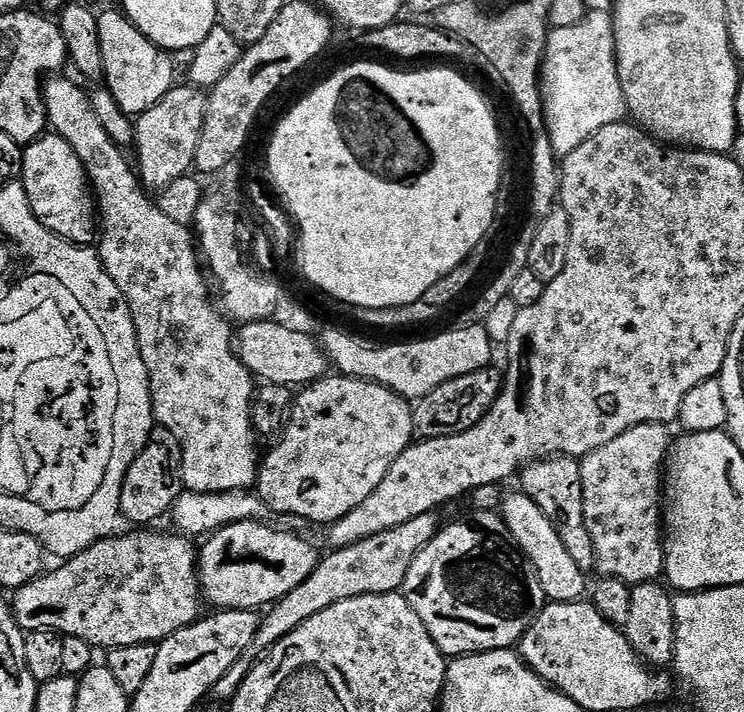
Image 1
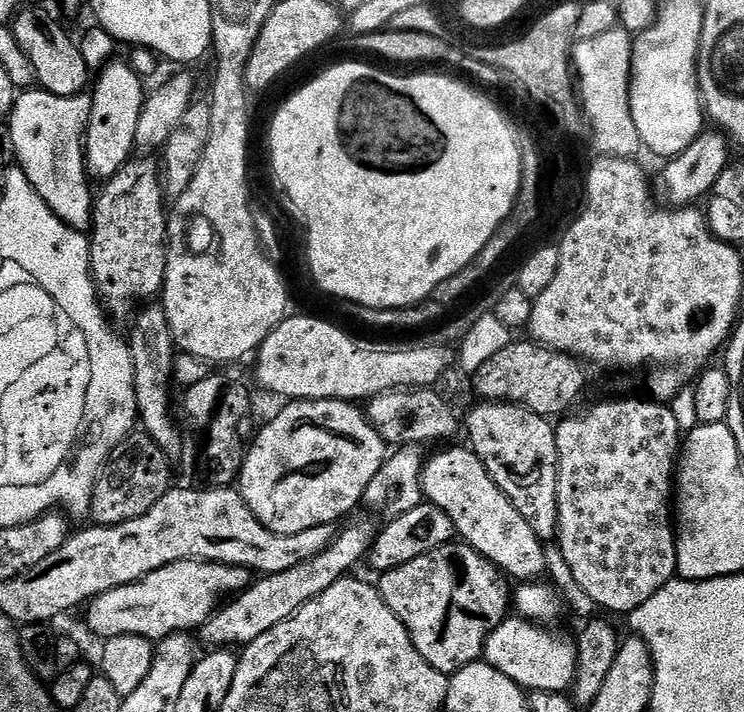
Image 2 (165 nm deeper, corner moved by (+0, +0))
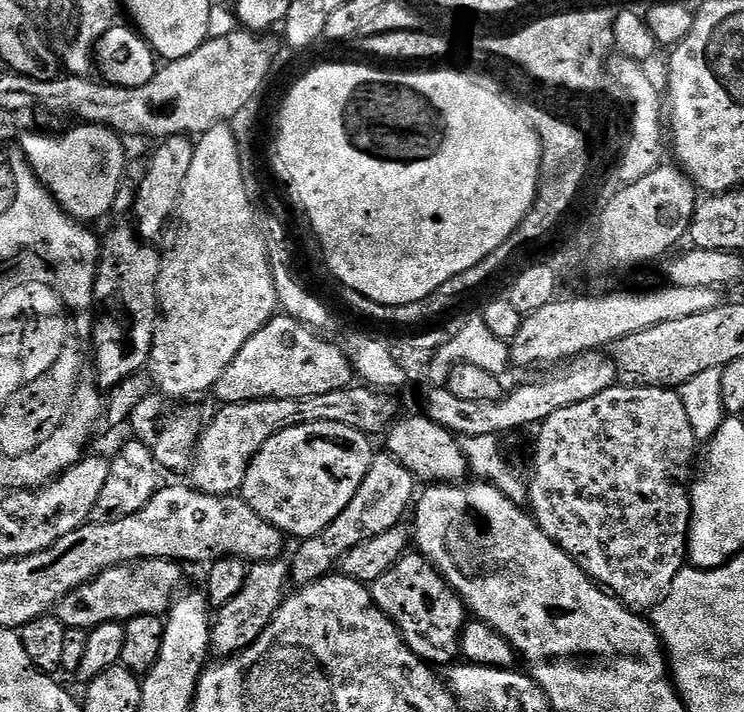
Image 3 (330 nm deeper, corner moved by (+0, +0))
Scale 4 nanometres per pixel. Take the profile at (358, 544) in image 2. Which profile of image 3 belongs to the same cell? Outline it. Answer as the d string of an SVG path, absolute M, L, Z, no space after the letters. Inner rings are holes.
M391 454L383 455L377 455L373 459L372 469L368 471L364 484L358 490L358 494L354 496L346 511L337 520L330 522L330 526L326 530L319 532L317 536L309 536L299 541L300 553L293 560L290 560L290 580L293 585L307 586L316 584L319 580L324 579L324 577L333 575L334 569L341 563L341 560L343 560L348 552L370 539L378 538L379 535L386 534L387 531L395 529L397 527L396 523L407 512L409 515L410 509L413 507L414 501L418 496L418 488L416 492L418 481L410 470L406 470L406 466L401 460L396 459Z

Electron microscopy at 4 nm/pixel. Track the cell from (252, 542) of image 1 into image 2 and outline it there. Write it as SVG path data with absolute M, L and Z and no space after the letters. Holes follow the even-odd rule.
M179 560L162 566L126 586L118 586L114 590L98 594L87 605L86 628L96 638L102 636L163 638L173 636L176 632L192 632L212 619L223 596L228 598L233 594L240 594L249 587L248 576L250 576L249 569L234 564L207 560Z

